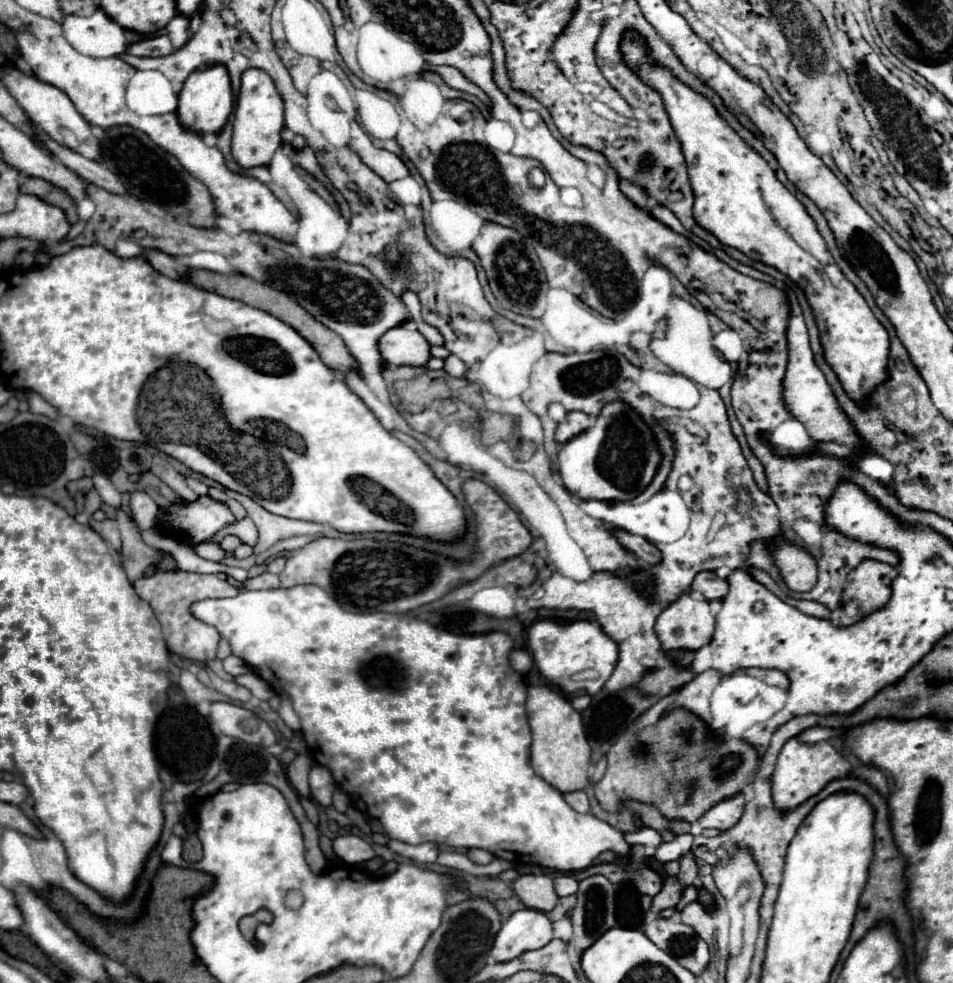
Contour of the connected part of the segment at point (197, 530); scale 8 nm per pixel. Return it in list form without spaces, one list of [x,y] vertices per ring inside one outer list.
[[[199,495],[195,501],[181,501],[181,503],[173,503],[167,507],[159,507],[153,529],[167,537],[185,539],[189,543],[203,543],[205,539],[219,533],[225,525],[233,525],[235,521],[237,521],[235,515],[231,513],[231,509],[225,503],[221,503],[209,495]]]

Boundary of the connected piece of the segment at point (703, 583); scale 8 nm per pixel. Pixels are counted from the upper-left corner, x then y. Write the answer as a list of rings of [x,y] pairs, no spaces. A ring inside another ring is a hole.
[[[703,571],[703,573],[695,575],[695,579],[691,583],[691,591],[699,591],[699,593],[703,593],[703,597],[707,601],[713,601],[713,599],[723,599],[727,595],[729,587],[727,587],[727,581],[719,579],[713,571]]]

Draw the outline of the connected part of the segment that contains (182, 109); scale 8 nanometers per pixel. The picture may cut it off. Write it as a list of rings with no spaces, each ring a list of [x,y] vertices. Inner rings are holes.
[[[207,67],[203,71],[193,71],[181,93],[179,93],[179,105],[177,105],[177,119],[183,125],[183,129],[193,131],[197,135],[205,133],[219,133],[229,115],[233,111],[233,95],[231,95],[231,83],[227,71],[223,67]]]

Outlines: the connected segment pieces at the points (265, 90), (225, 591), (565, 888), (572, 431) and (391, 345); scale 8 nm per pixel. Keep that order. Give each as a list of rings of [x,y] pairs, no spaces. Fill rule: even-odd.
[[[251,67],[243,71],[241,89],[237,95],[237,105],[235,105],[235,119],[233,119],[233,141],[231,141],[233,159],[243,169],[269,165],[273,153],[281,147],[283,127],[285,127],[283,99],[275,89],[273,79],[263,69]]]
[[[157,571],[153,577],[137,579],[135,591],[155,611],[155,615],[161,623],[161,629],[163,629],[167,649],[171,653],[177,653],[177,655],[197,661],[197,663],[207,663],[207,661],[215,659],[219,633],[215,631],[215,627],[199,623],[189,613],[189,607],[191,607],[191,603],[209,599],[209,597],[213,597],[213,599],[215,597],[235,597],[239,593],[237,587],[229,585],[225,579],[219,579],[217,575],[199,575],[199,573],[185,573],[185,571],[173,571],[173,573]]]
[[[559,875],[553,879],[553,885],[555,885],[555,893],[559,897],[565,897],[565,895],[573,895],[577,893],[579,889],[579,883],[571,877],[571,875]]]
[[[571,411],[571,413],[567,413],[567,419],[557,427],[555,441],[557,443],[567,443],[569,439],[577,437],[579,433],[587,431],[593,425],[595,425],[595,417],[583,415],[581,411]]]
[[[403,327],[389,329],[379,339],[379,353],[385,363],[399,367],[399,365],[411,365],[421,367],[429,361],[429,343],[419,331],[407,331]]]

